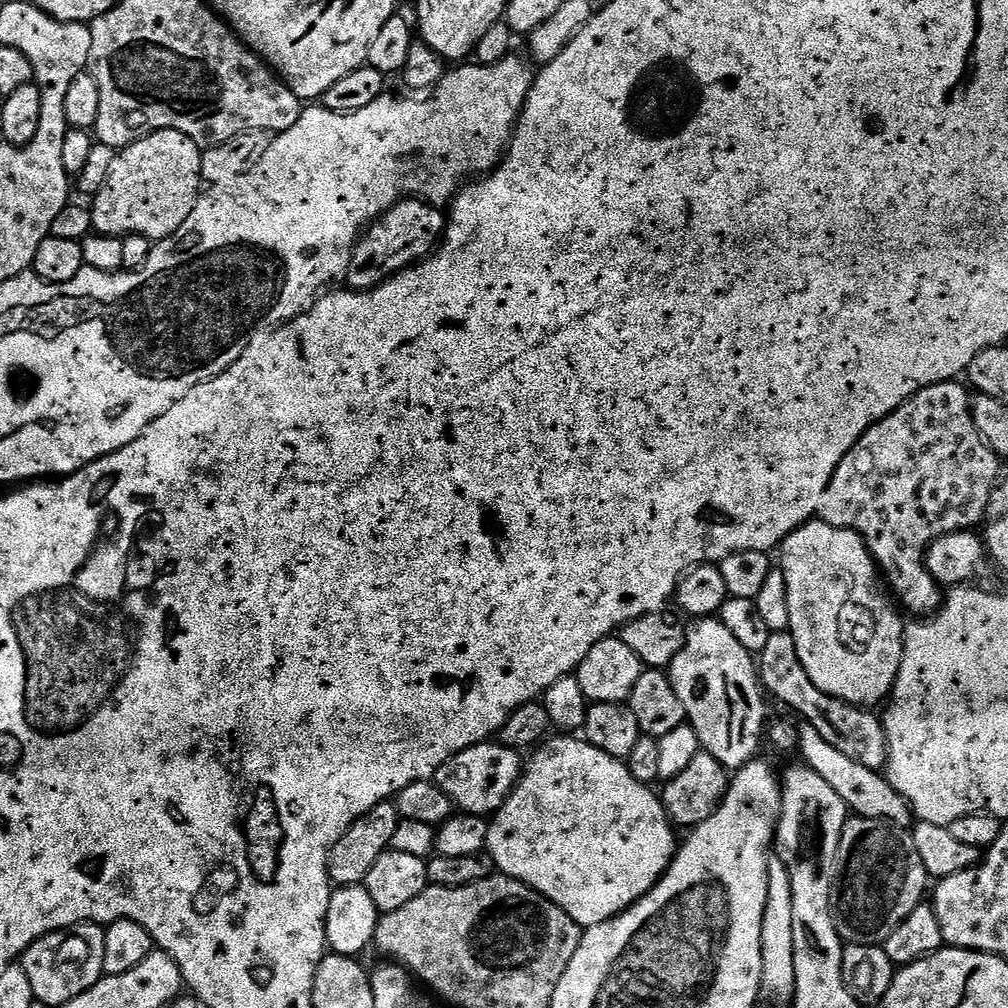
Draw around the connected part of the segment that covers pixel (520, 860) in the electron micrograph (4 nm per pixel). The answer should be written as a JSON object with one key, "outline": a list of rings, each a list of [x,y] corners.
{"outline":[[[560,734],[557,737],[557,740],[549,739],[547,742],[541,743],[538,750],[529,755],[533,755],[529,760],[527,757],[516,788],[508,795],[506,803],[491,817],[488,825],[486,852],[493,865],[503,875],[513,876],[516,880],[522,881],[527,888],[532,888],[538,894],[542,894],[547,900],[554,902],[562,910],[566,910],[566,914],[570,914],[570,918],[574,918],[574,922],[579,924],[581,929],[587,930],[606,922],[610,918],[621,916],[631,904],[639,902],[664,877],[664,871],[669,868],[672,859],[676,856],[678,847],[678,839],[676,840],[677,829],[672,821],[668,819],[668,811],[664,809],[663,799],[657,793],[655,796],[652,793],[653,789],[649,785],[638,782],[638,778],[634,778],[634,774],[630,774],[625,761],[614,759],[610,754],[598,750],[587,740],[577,738],[575,735]]]}

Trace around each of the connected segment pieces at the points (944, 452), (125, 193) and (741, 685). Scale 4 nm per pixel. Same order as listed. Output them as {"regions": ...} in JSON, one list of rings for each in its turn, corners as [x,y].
{"regions":[[[[947,380],[941,384],[930,386],[918,393],[917,396],[911,396],[901,408],[894,410],[886,418],[882,418],[882,422],[870,426],[870,430],[866,430],[866,434],[862,434],[862,438],[853,446],[850,454],[846,454],[846,458],[842,458],[838,470],[834,470],[834,478],[830,478],[830,486],[826,486],[826,494],[822,494],[822,502],[818,513],[819,519],[826,521],[830,526],[853,528],[868,543],[868,548],[872,552],[872,559],[876,561],[881,573],[886,577],[890,588],[890,583],[892,583],[893,589],[891,588],[891,591],[894,593],[895,599],[901,605],[904,603],[913,612],[911,615],[916,618],[924,618],[935,613],[942,604],[941,585],[936,583],[936,579],[932,577],[930,570],[924,564],[924,556],[928,553],[928,548],[938,538],[949,536],[952,532],[967,532],[975,529],[977,527],[975,524],[982,523],[981,525],[983,525],[985,523],[984,515],[988,512],[988,499],[994,496],[994,489],[1001,479],[1001,477],[999,478],[1000,464],[1002,464],[1001,457],[992,452],[988,443],[982,438],[982,434],[978,434],[978,426],[974,424],[974,418],[972,417],[973,397],[968,396],[969,389],[963,383],[961,384],[956,380]]],[[[178,130],[151,132],[128,148],[119,149],[114,166],[110,166],[110,178],[106,178],[106,186],[96,193],[90,204],[93,229],[102,236],[144,236],[153,242],[173,236],[178,226],[190,218],[190,210],[194,210],[196,201],[202,195],[201,159],[201,148]]],[[[700,618],[693,624],[696,625],[694,625],[693,628],[689,627],[687,629],[682,650],[672,659],[672,667],[667,669],[667,673],[672,680],[674,690],[678,694],[678,699],[682,701],[687,723],[698,734],[701,749],[710,753],[714,758],[718,758],[718,762],[724,765],[725,768],[729,770],[739,770],[743,768],[745,764],[751,762],[751,760],[757,759],[759,752],[756,751],[760,748],[760,739],[766,736],[766,724],[764,728],[764,700],[766,701],[766,693],[760,682],[758,664],[754,659],[753,653],[746,651],[745,648],[735,640],[734,634],[730,634],[730,630],[726,630],[726,626],[722,626],[719,618]]]]}

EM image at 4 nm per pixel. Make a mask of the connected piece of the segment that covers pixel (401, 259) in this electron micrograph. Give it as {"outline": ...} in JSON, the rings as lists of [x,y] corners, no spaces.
{"outline":[[[419,198],[399,200],[368,225],[352,252],[352,267],[346,277],[353,289],[367,290],[384,284],[403,268],[411,268],[436,251],[443,235],[446,216],[437,205]]]}

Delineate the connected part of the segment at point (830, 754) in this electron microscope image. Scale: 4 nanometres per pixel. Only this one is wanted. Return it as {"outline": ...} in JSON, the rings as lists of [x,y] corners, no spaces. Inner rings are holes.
{"outline":[[[801,723],[798,728],[798,753],[799,759],[807,764],[818,778],[824,779],[827,784],[842,798],[842,802],[847,806],[849,813],[857,816],[864,816],[868,820],[885,820],[888,824],[895,824],[898,828],[911,829],[914,824],[914,813],[908,800],[894,790],[894,786],[888,783],[887,779],[880,772],[870,770],[842,754],[842,750],[834,750],[814,726]]]}

